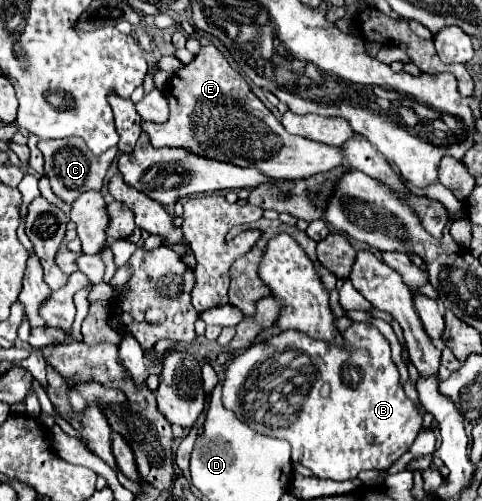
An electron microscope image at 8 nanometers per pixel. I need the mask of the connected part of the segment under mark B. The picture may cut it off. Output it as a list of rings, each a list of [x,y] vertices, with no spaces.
[[[352,323],[342,337],[352,341],[352,347],[336,349],[304,333],[284,331],[272,339],[248,347],[242,355],[238,355],[230,363],[222,385],[222,405],[234,411],[242,423],[260,435],[286,439],[292,445],[294,463],[308,467],[312,477],[332,481],[356,479],[360,471],[388,469],[410,449],[422,427],[422,413],[404,395],[404,389],[398,383],[400,375],[390,357],[386,337],[370,323]]]

